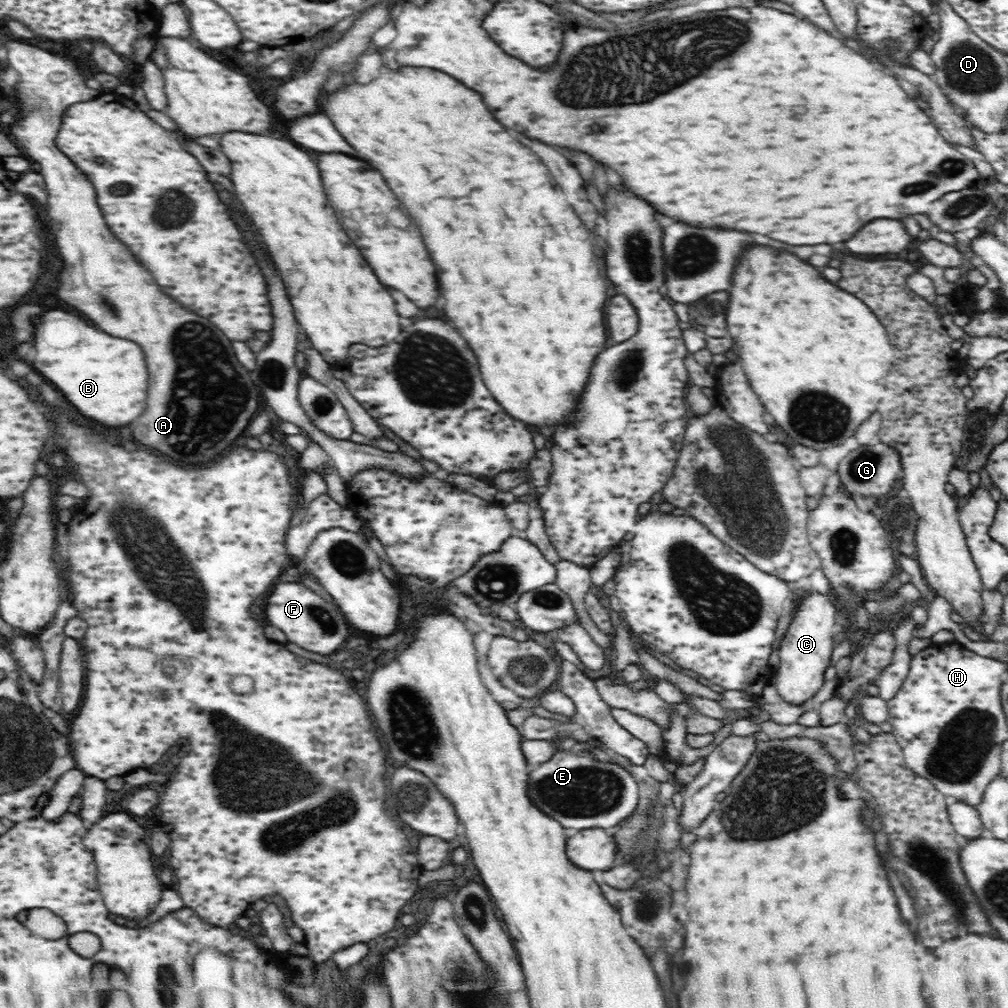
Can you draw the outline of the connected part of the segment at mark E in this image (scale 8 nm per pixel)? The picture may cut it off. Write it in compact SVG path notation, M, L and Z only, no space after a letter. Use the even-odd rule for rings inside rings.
M571 748L558 750L546 762L540 763L529 770L527 780L527 795L536 809L542 814L560 822L562 827L576 828L610 828L616 826L622 818L626 818L634 806L638 804L640 784L624 767L610 763L599 763L591 758L591 754L584 749L576 754Z

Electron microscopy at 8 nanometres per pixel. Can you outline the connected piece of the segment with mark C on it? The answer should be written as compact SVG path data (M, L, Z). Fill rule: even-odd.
M808 590L801 597L791 601L788 604L788 612L790 608L791 619L776 645L775 682L778 693L784 700L800 704L816 694L822 686L822 676L830 673L828 663L834 650L832 634L838 629L836 623L838 610L832 603L830 595L816 590L812 592Z

